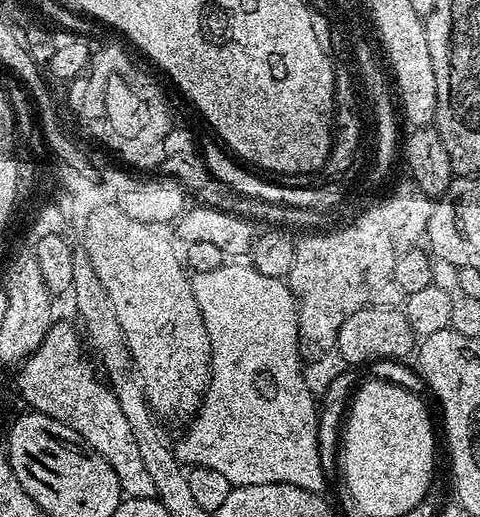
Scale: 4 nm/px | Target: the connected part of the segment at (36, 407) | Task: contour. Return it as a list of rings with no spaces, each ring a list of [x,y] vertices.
[[[52,322],[45,341],[41,341],[37,350],[23,360],[18,371],[19,391],[30,410],[69,425],[69,429],[76,431],[98,455],[105,457],[113,473],[117,473],[117,481],[126,498],[156,498],[153,480],[145,469],[144,458],[128,418],[122,413],[108,384],[99,375],[100,380],[95,376],[73,324]]]

